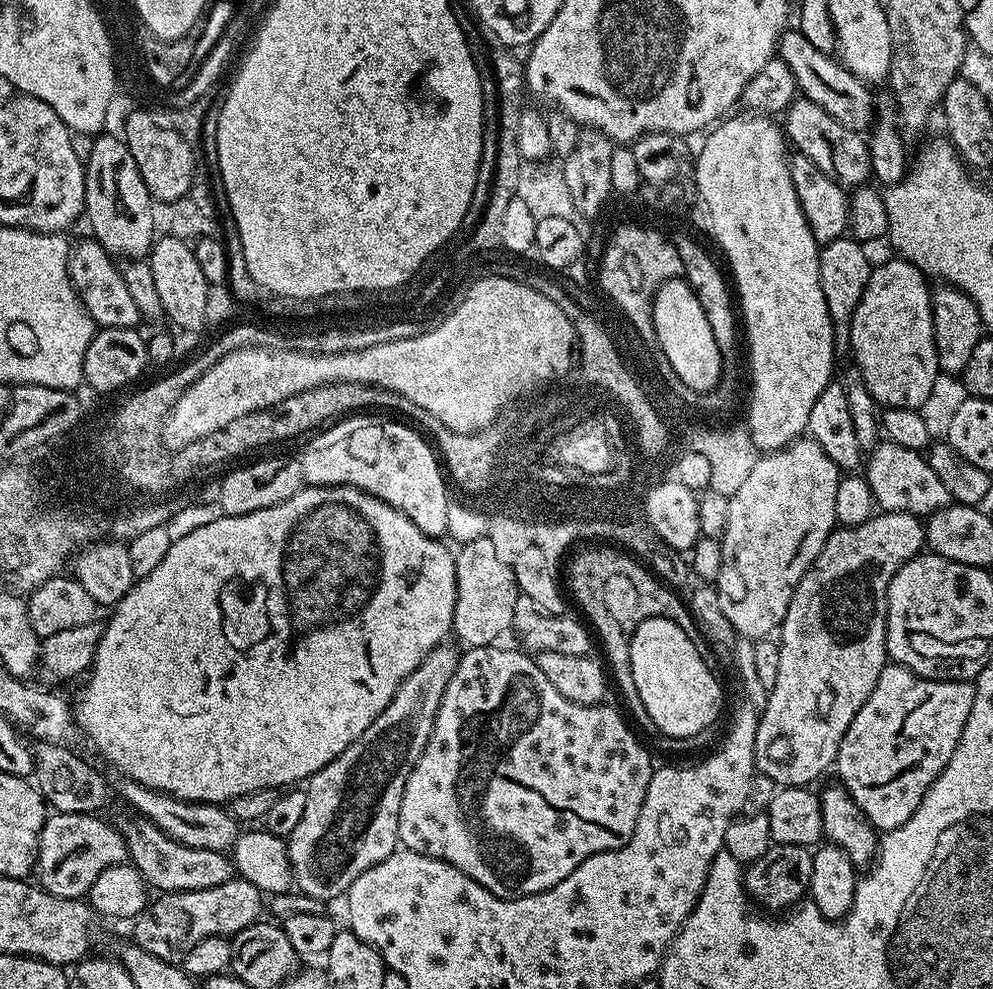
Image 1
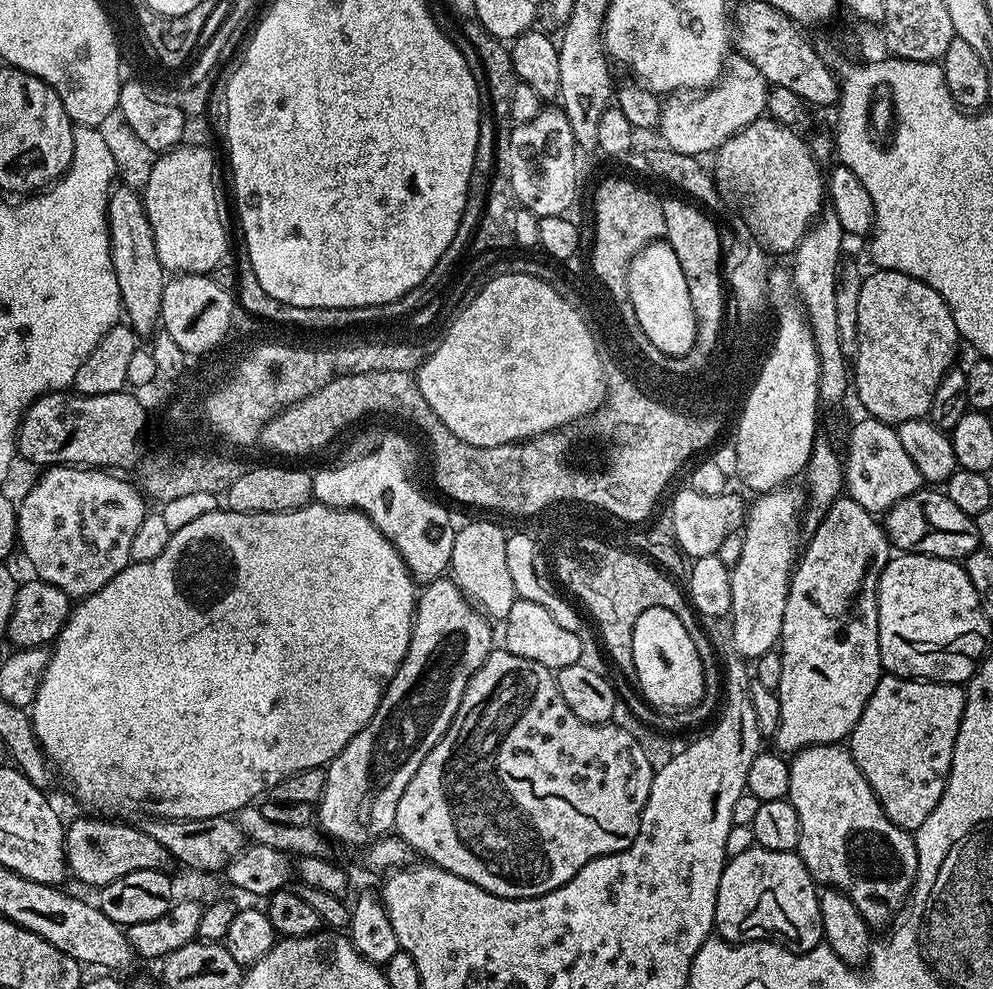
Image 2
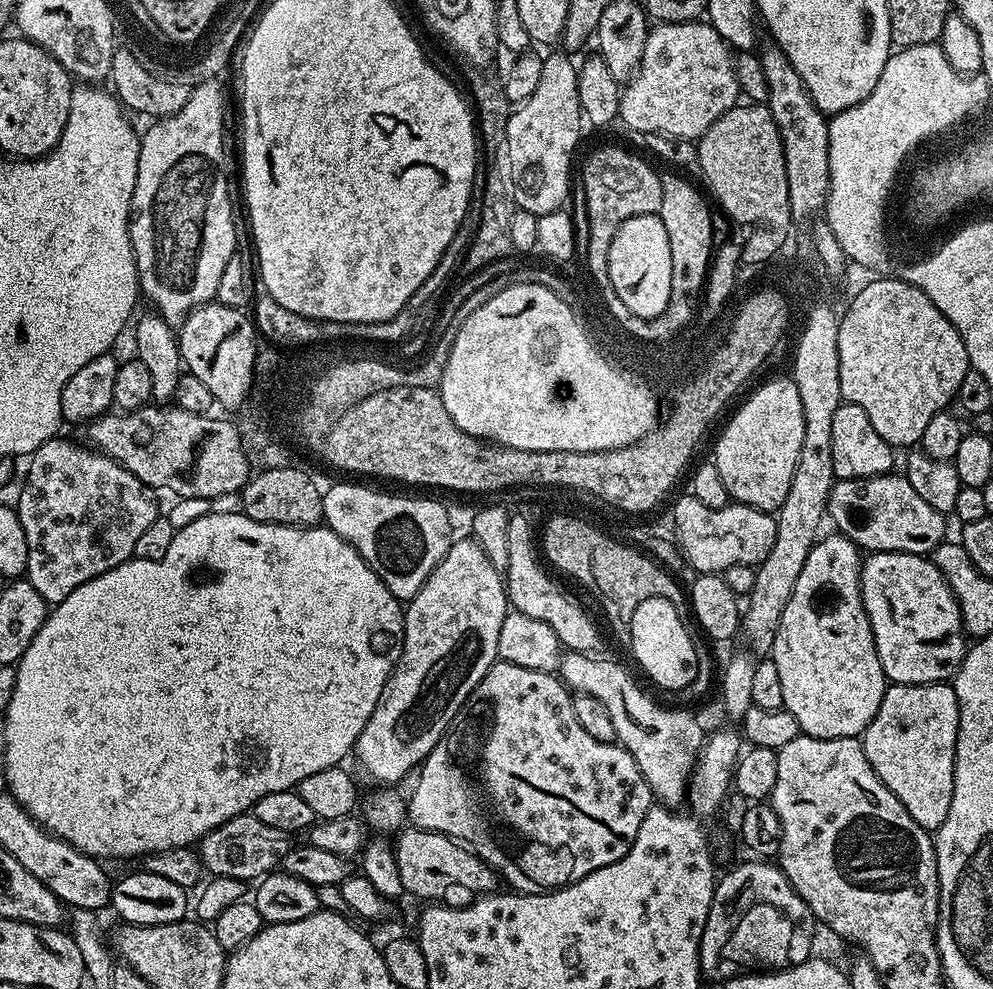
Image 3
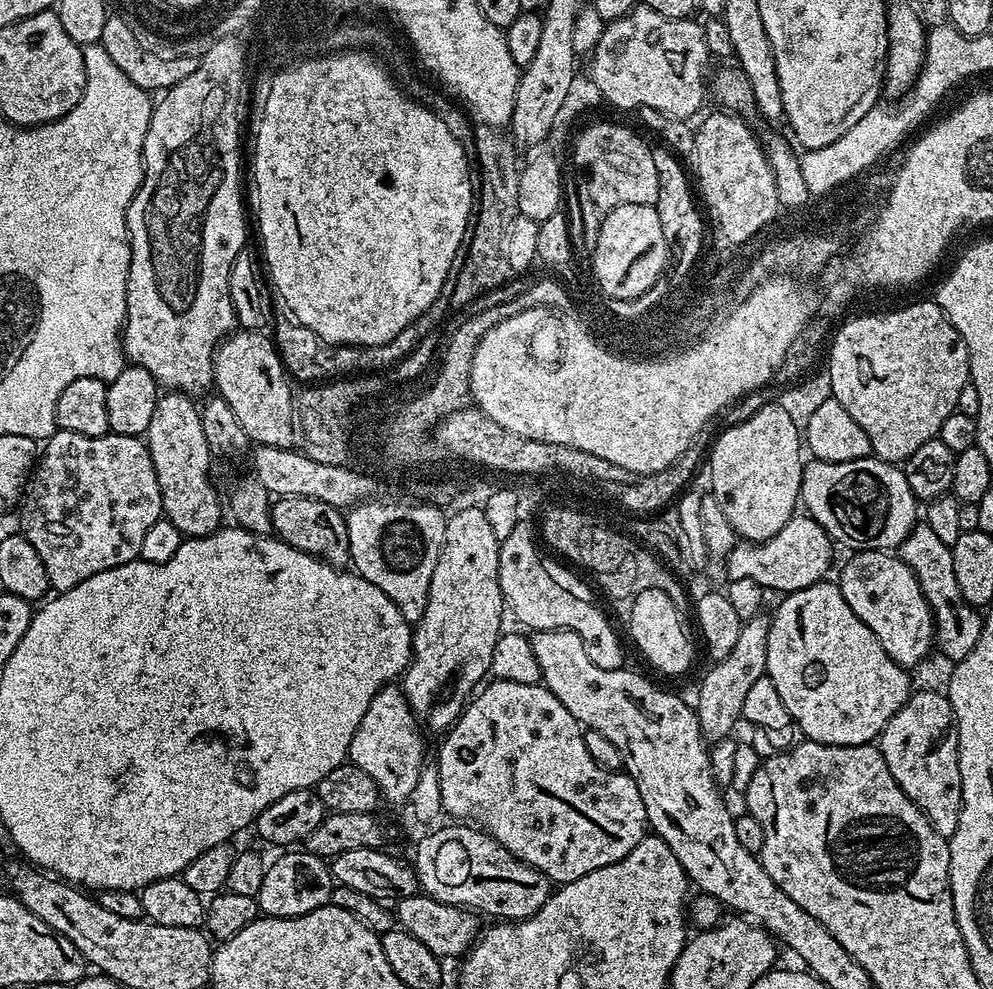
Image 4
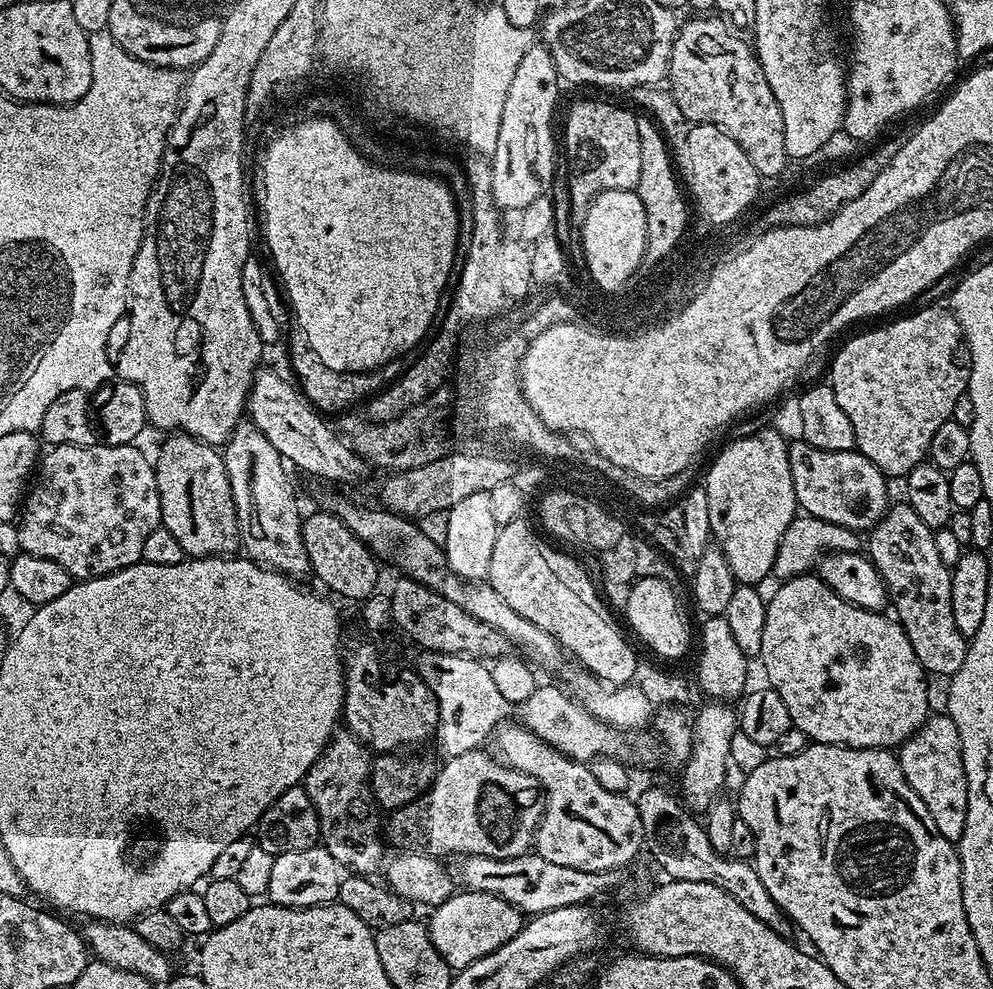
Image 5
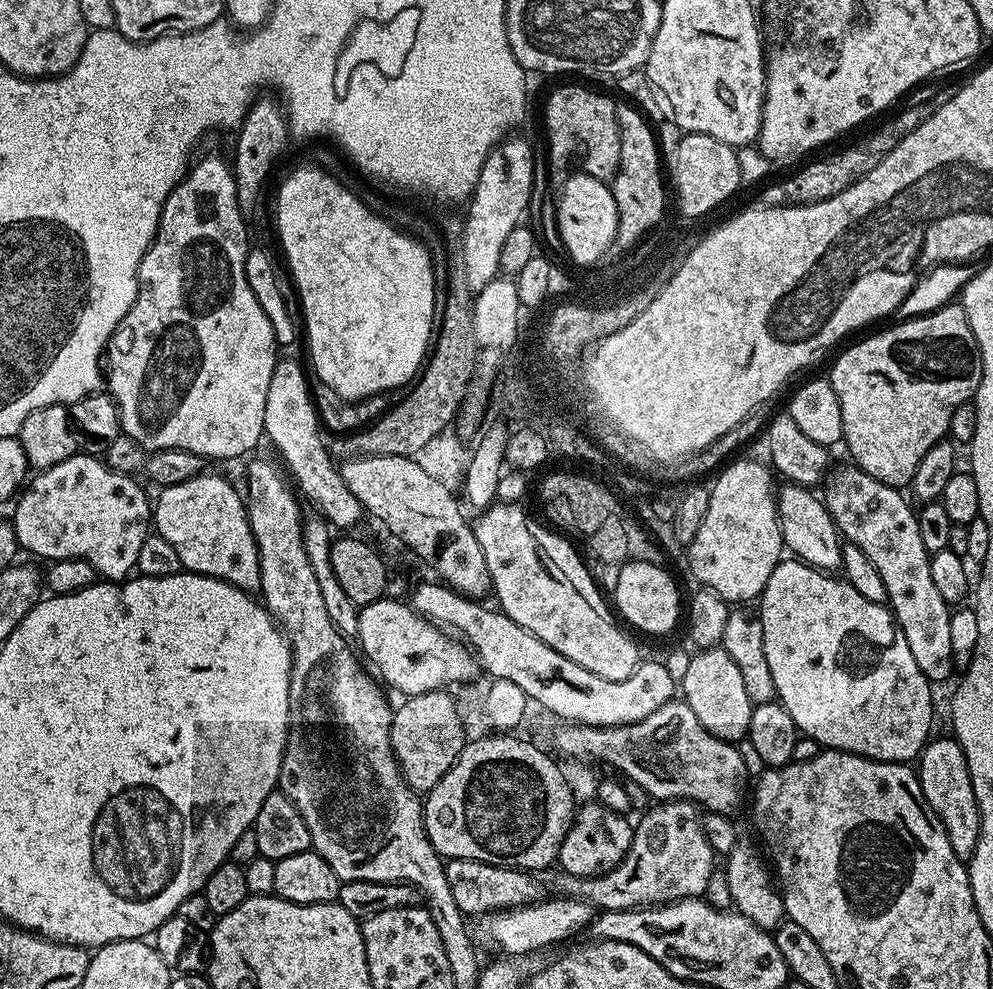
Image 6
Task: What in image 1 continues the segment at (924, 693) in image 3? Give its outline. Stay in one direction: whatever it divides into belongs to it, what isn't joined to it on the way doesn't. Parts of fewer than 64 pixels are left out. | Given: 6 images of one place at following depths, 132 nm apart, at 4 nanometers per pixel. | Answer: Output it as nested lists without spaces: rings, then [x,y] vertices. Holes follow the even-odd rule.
[[[885,663],[882,674],[878,674],[878,682],[874,686],[870,698],[866,698],[866,702],[862,702],[862,710],[858,710],[858,714],[854,714],[854,722],[850,722],[850,726],[838,746],[834,765],[834,772],[840,775],[839,783],[848,791],[850,798],[862,810],[864,817],[872,823],[873,828],[881,833],[894,830],[905,824],[914,814],[914,810],[918,810],[926,790],[938,778],[938,774],[942,774],[942,770],[950,762],[950,754],[954,754],[954,750],[958,746],[958,738],[966,726],[966,718],[970,718],[970,706],[974,706],[975,693],[975,687],[967,680],[928,680],[924,676],[914,674],[908,668],[903,668],[900,664]]]

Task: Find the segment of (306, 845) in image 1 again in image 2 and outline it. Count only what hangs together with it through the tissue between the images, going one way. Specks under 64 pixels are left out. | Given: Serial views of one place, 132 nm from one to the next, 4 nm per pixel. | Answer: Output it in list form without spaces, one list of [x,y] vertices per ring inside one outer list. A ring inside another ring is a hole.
[[[441,578],[427,581],[423,585],[416,599],[410,646],[394,678],[385,688],[378,710],[370,722],[366,722],[363,730],[327,765],[326,784],[319,804],[315,805],[314,816],[321,833],[329,841],[341,840],[344,844],[367,846],[395,829],[394,814],[398,810],[398,798],[402,798],[402,790],[410,786],[414,770],[422,766],[426,754],[430,754],[432,747],[450,726],[470,678],[494,650],[491,626],[493,627],[489,617],[478,610],[477,605],[455,580]]]

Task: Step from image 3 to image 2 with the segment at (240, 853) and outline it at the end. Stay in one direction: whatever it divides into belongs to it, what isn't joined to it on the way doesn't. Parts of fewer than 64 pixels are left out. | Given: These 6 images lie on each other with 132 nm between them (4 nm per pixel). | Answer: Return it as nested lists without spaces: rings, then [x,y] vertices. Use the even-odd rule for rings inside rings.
[[[215,816],[201,820],[169,820],[167,818],[148,818],[142,824],[142,830],[158,842],[158,846],[166,846],[178,865],[185,864],[196,872],[223,873],[228,864],[246,846],[244,831],[236,825],[235,819],[228,816]]]

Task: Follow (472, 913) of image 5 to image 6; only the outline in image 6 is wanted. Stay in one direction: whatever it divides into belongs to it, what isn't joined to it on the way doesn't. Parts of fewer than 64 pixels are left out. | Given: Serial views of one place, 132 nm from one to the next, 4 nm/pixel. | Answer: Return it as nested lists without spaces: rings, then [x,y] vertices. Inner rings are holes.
[[[556,896],[554,900],[539,900],[522,907],[484,913],[475,919],[472,933],[479,941],[488,940],[507,955],[531,955],[540,949],[562,942],[582,928],[587,929],[594,918],[594,908],[575,897]]]

